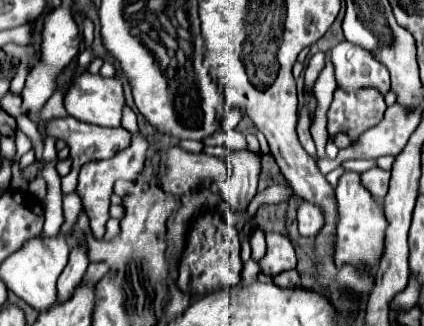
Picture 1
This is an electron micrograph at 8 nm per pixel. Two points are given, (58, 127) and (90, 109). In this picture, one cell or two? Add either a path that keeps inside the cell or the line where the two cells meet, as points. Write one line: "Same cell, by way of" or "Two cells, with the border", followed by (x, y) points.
Two cells, with the border (69, 116), (75, 117), (80, 121), (84, 121), (84, 123), (91, 123), (92, 125), (97, 125), (98, 127), (103, 128), (116, 128), (121, 126)

